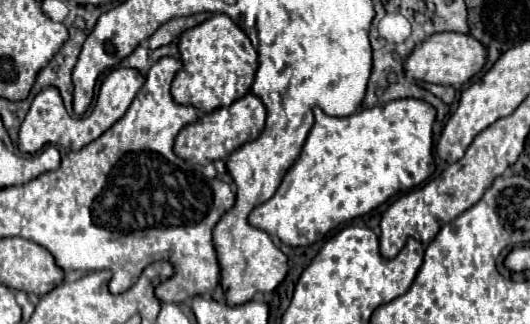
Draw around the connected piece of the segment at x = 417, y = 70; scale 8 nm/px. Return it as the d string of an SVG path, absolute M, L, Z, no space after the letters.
M435 33L419 43L405 59L405 75L417 81L427 81L435 85L463 85L473 75L477 75L485 65L487 53L483 45L471 35L461 33Z

